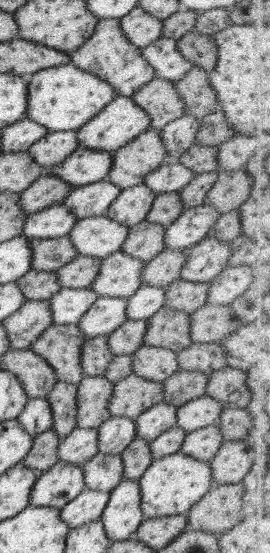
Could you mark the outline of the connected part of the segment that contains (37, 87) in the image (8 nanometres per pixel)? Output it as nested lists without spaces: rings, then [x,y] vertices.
[[[71,63],[36,71],[28,81],[26,117],[49,131],[75,131],[116,97],[111,84]]]

